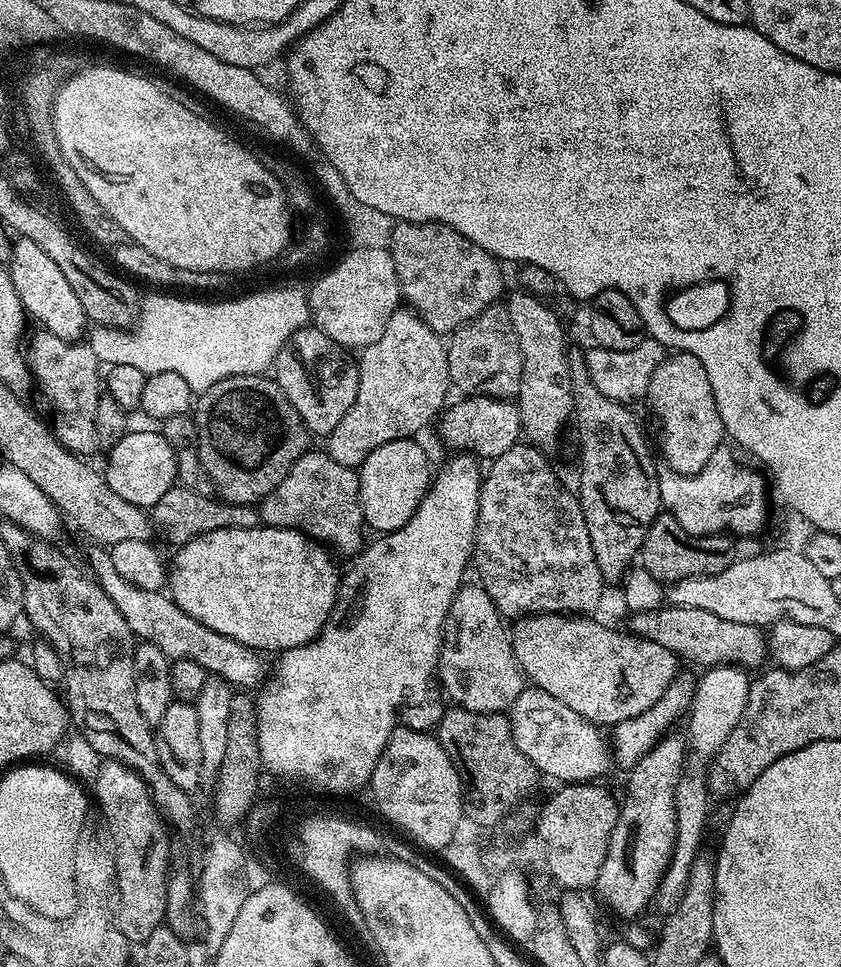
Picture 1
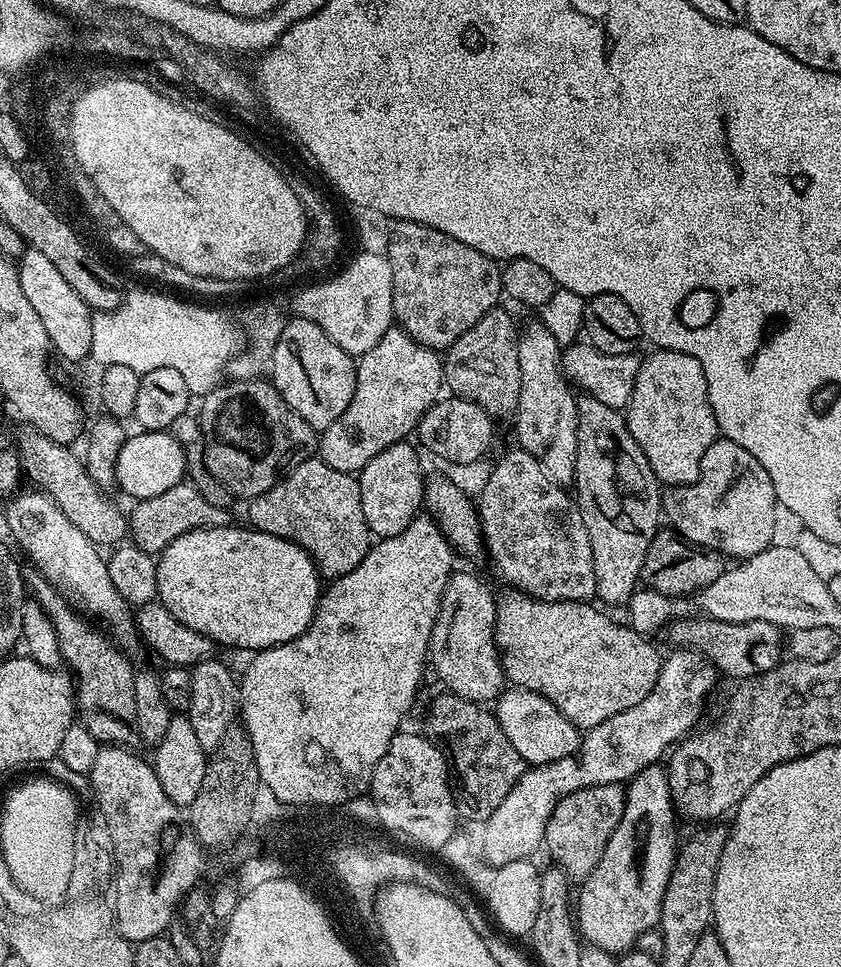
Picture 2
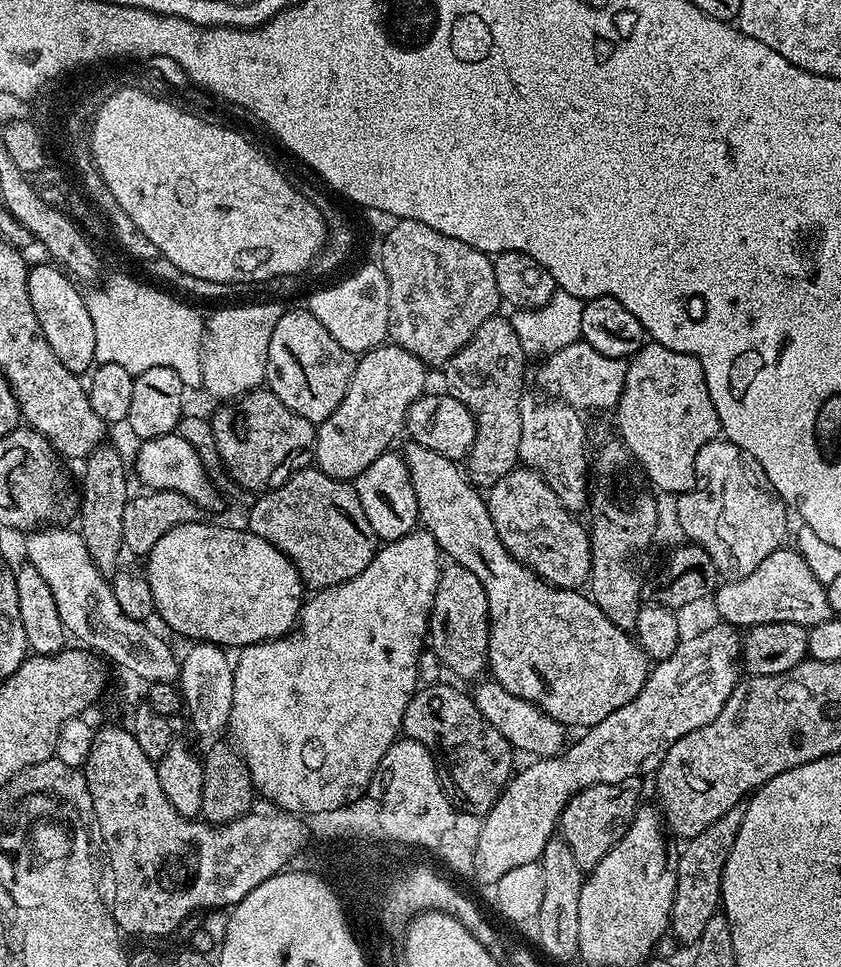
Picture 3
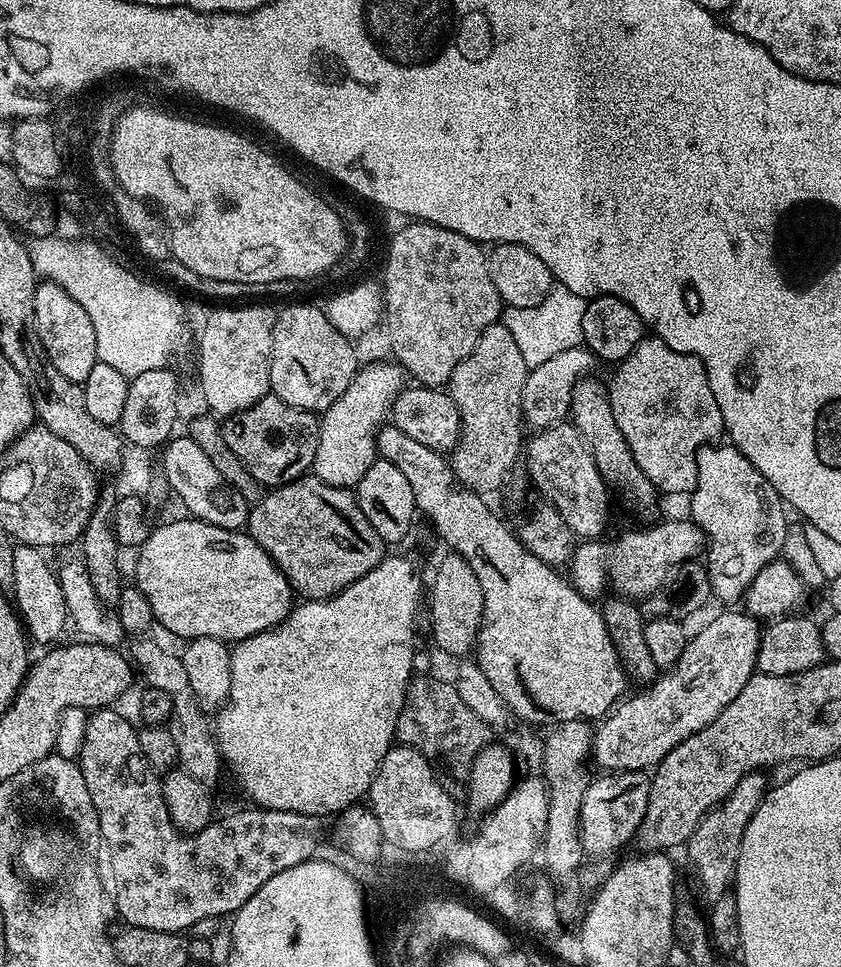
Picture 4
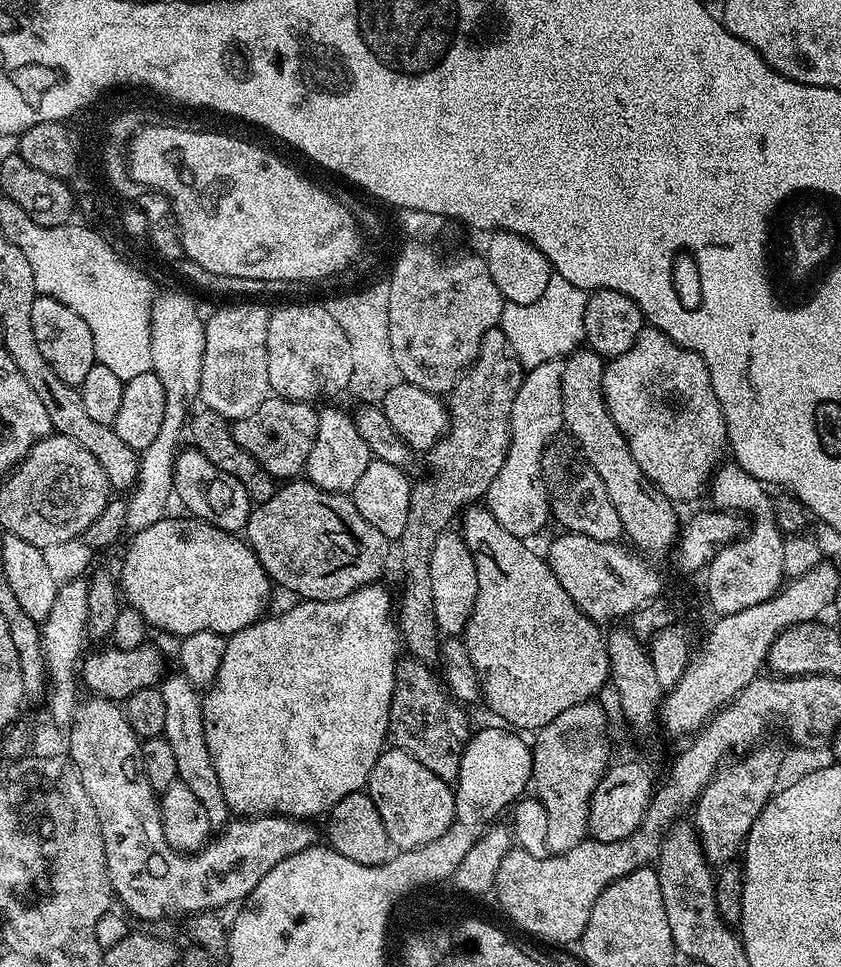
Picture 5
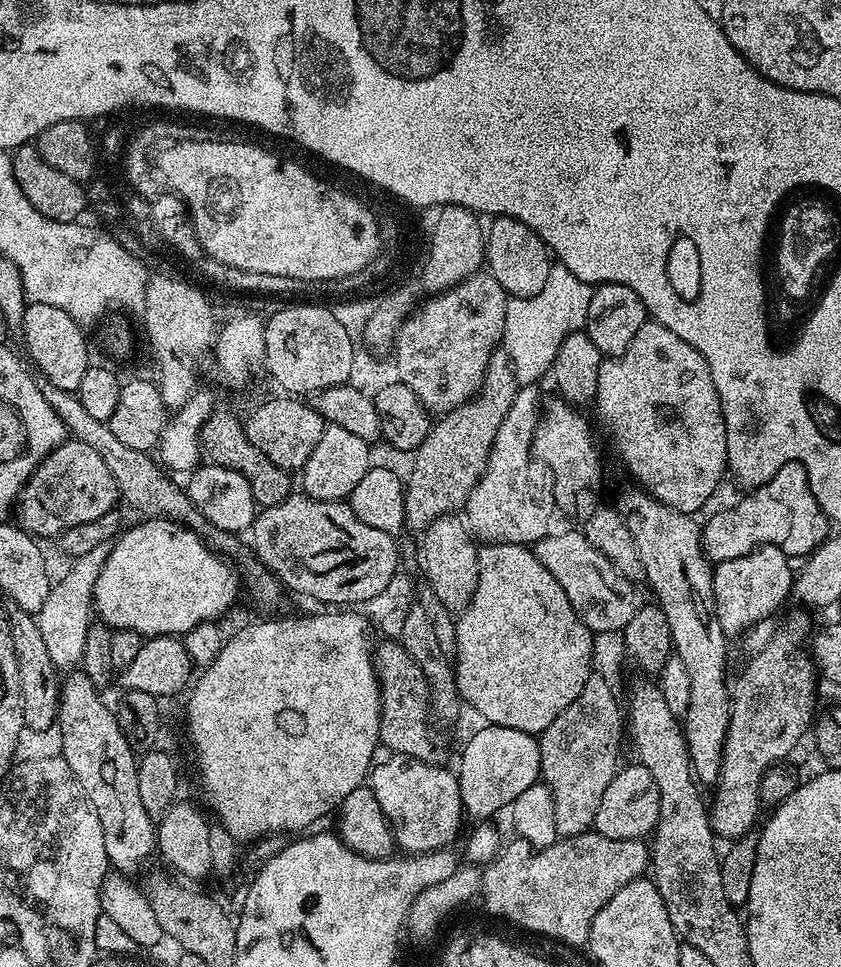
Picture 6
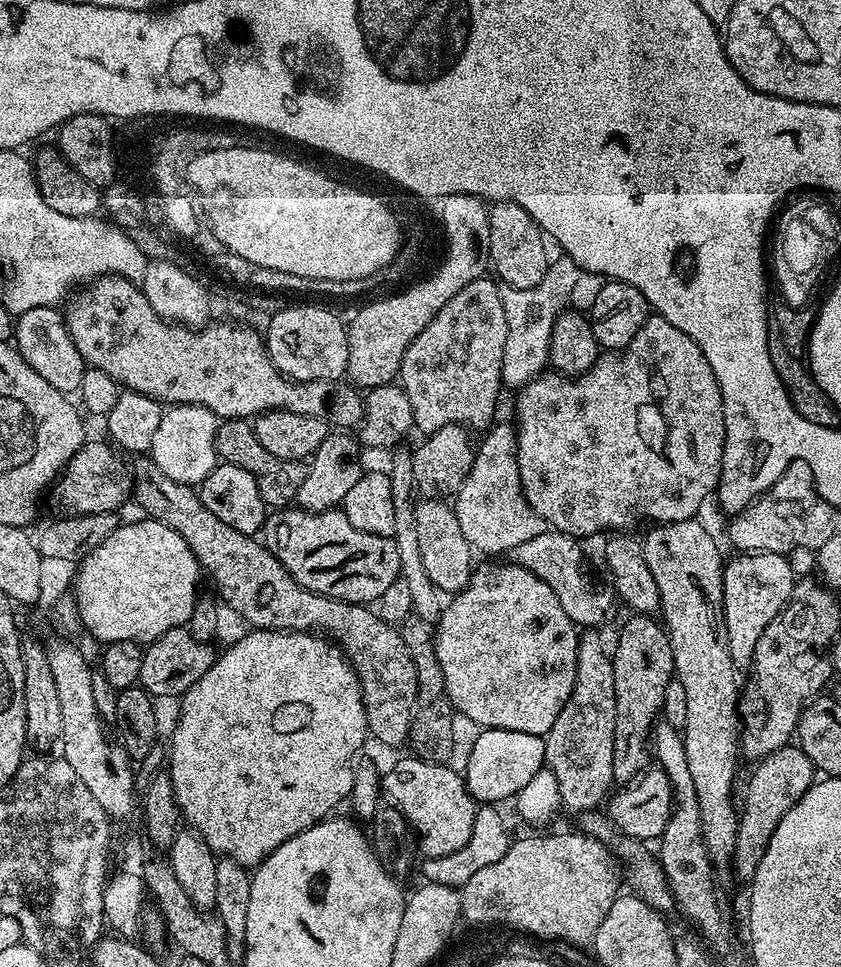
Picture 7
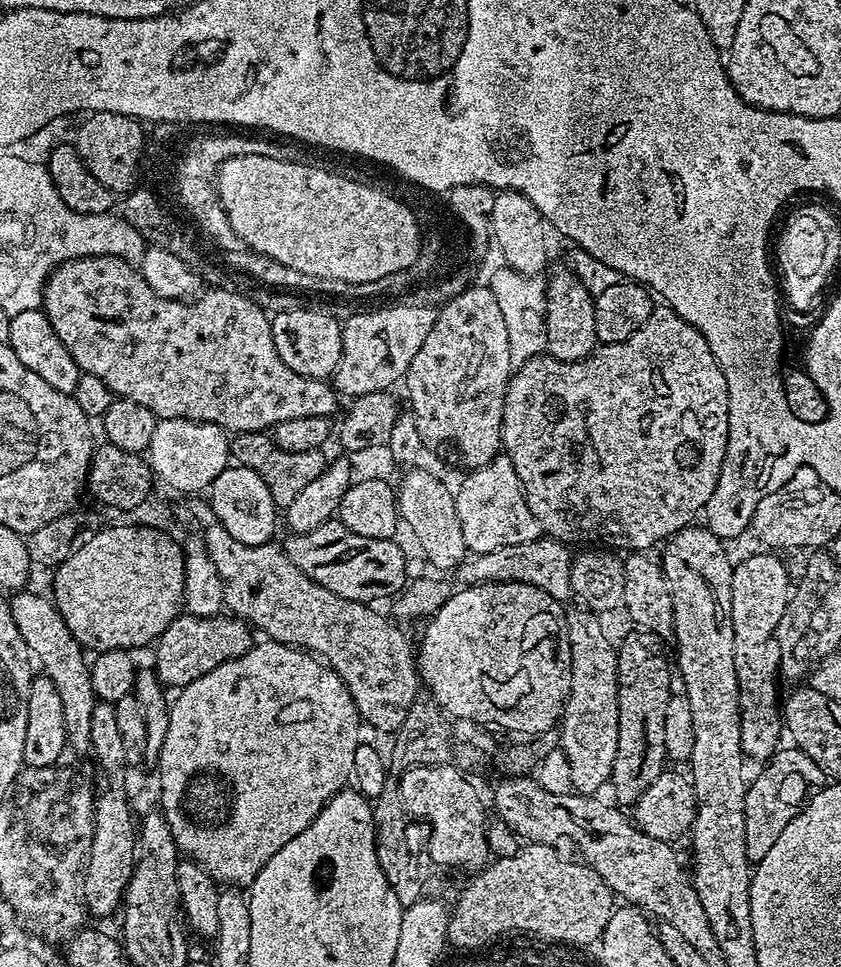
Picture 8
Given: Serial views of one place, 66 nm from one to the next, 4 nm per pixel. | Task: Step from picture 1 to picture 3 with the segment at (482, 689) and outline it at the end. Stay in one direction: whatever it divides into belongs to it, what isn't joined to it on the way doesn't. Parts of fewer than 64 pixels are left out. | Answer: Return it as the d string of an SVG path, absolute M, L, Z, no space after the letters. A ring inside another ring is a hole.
M445 563L440 570L438 590L434 594L428 619L427 643L450 671L464 680L475 681L485 675L488 666L488 603L486 590L475 574L460 564Z

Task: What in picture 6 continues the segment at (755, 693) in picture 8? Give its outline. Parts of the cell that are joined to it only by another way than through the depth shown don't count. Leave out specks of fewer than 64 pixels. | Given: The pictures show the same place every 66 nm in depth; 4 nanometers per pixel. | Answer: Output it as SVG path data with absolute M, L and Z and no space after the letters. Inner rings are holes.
M763 544L750 554L723 560L721 564L713 567L714 606L725 637L746 633L748 628L759 620L771 617L773 615L771 612L780 607L784 599L789 599L794 568L792 570L788 564L791 563L786 553L770 544Z

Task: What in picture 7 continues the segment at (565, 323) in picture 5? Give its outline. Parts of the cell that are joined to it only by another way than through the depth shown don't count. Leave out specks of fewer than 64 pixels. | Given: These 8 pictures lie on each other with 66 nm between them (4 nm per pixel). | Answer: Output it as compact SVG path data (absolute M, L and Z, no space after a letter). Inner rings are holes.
M581 271L580 276L556 276L550 274L542 278L537 288L515 288L509 284L501 287L502 310L506 310L506 346L502 354L501 381L513 390L519 390L530 383L535 376L541 375L548 364L550 334L561 312L590 310L598 290L606 283L605 277L593 272Z

